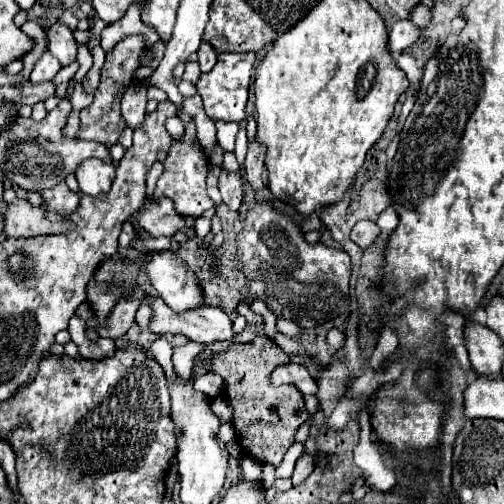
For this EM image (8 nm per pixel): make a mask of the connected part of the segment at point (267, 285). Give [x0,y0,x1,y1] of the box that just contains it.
[237,204,351,328]

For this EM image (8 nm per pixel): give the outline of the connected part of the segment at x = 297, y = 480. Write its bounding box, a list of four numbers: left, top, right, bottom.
[293,454,315,486]

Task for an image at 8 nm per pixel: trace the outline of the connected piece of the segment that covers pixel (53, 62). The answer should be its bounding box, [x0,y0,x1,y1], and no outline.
[31,52,61,84]

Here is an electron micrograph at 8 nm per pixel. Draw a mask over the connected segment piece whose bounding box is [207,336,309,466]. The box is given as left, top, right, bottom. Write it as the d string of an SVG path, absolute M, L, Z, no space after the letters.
M257 336L253 342L245 344L231 344L227 350L217 352L207 362L207 368L225 380L225 396L233 408L231 424L237 433L242 453L245 450L244 455L255 458L261 464L279 466L283 454L295 442L293 436L297 428L309 418L303 396L295 386L273 388L269 384L269 374L273 368L285 362L287 354L267 336Z

